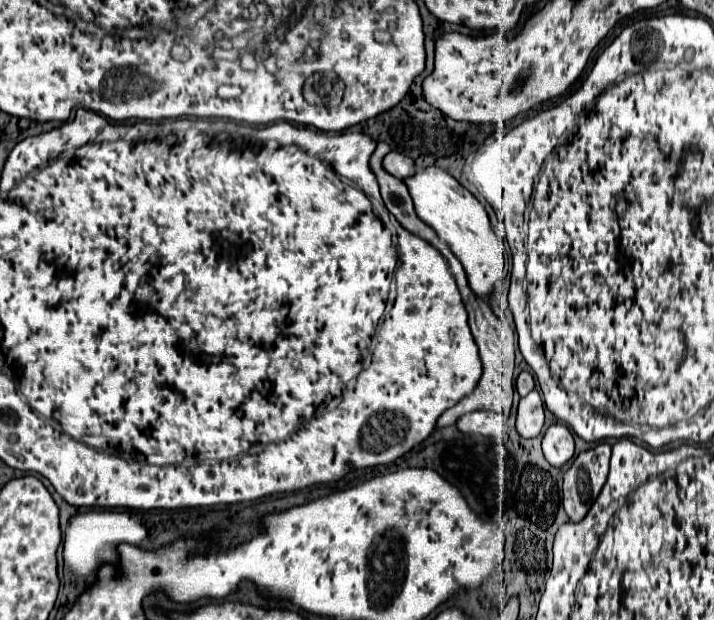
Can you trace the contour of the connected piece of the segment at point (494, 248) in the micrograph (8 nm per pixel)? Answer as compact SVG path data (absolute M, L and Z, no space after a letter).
M439 167L419 169L403 183L409 189L417 217L425 221L439 235L439 239L451 247L455 257L465 267L465 273L473 291L481 297L487 297L503 275L505 249L499 237L495 235L495 231L491 229L489 215L485 213L483 205L467 189L463 189L447 171Z

